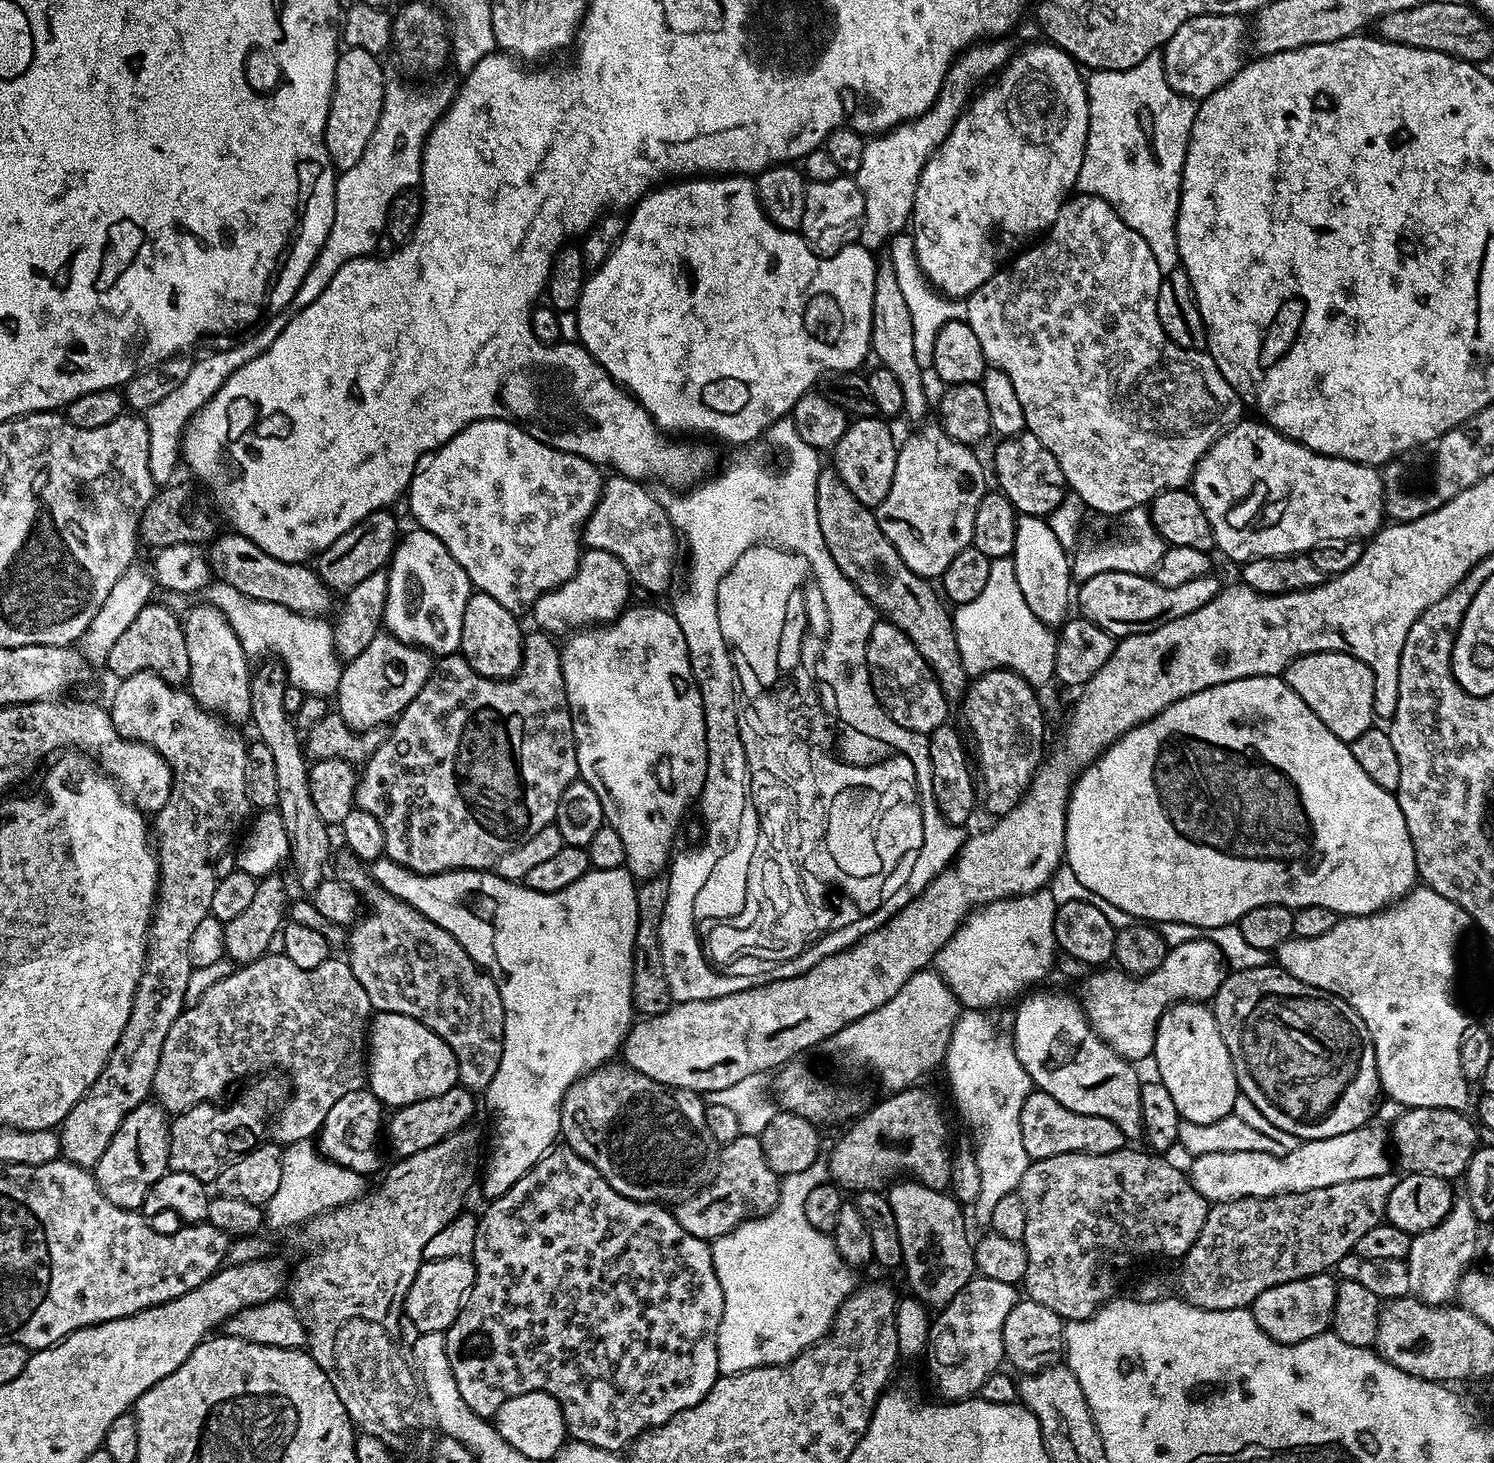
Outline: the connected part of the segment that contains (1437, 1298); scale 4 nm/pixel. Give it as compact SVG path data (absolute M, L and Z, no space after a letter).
M1456 1198L1453 1199L1450 1214L1446 1214L1438 1226L1413 1235L1407 1258L1411 1295L1427 1304L1441 1306L1451 1305L1457 1299L1460 1279L1475 1261L1472 1259L1476 1256L1476 1227L1478 1221L1470 1202L1466 1198Z

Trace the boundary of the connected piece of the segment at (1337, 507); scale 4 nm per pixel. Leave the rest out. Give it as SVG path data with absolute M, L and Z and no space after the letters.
M1256 418L1241 419L1212 443L1194 470L1190 490L1198 498L1198 506L1206 510L1218 552L1237 562L1259 556L1308 554L1316 544L1325 545L1329 540L1368 538L1386 520L1384 477L1373 465L1318 454L1294 440L1285 440L1282 433Z

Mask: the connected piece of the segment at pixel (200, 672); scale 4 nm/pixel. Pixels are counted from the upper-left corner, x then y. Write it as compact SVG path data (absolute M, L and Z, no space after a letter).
M207 602L199 603L182 616L186 650L190 657L190 674L186 688L203 708L233 725L240 726L252 714L252 672L248 668L250 657L242 650L242 644L238 642L238 636L234 634L230 622L226 622L222 610Z

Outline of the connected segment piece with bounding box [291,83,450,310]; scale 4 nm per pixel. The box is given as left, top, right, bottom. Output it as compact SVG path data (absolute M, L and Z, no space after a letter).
M389 83L385 87L384 109L374 134L370 134L370 142L366 142L362 158L358 158L350 170L337 175L334 222L318 258L310 266L306 278L302 278L298 294L294 294L291 302L293 309L310 306L310 302L314 302L314 298L330 286L330 278L334 278L346 262L359 256L371 256L377 251L376 243L380 236L382 240L388 227L388 208L398 193L419 185L420 159L424 156L428 135L448 109L449 103L449 97L444 97L440 92L419 92L408 84Z

